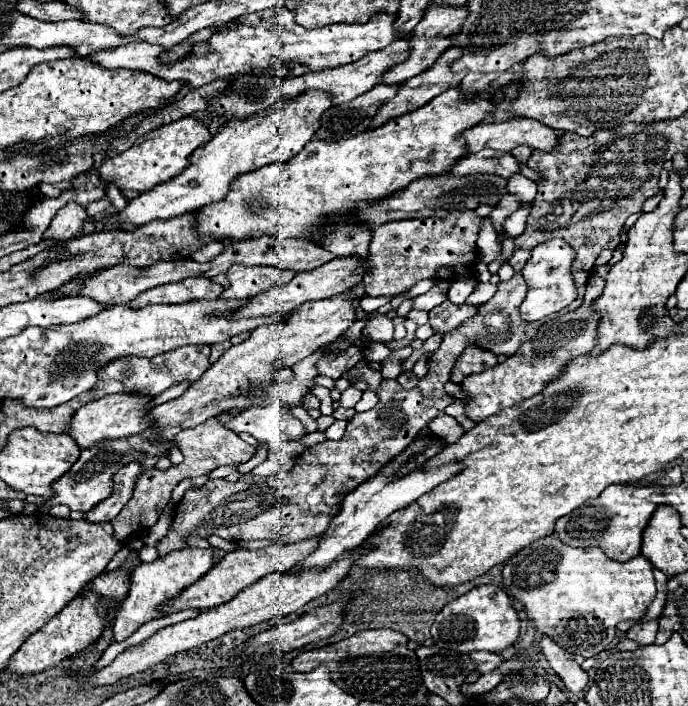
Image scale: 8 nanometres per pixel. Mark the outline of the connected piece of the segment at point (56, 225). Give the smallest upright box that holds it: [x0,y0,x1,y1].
[44,204,88,246]

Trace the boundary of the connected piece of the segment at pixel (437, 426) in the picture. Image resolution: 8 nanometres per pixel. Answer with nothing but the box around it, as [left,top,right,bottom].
[432,414,465,444]

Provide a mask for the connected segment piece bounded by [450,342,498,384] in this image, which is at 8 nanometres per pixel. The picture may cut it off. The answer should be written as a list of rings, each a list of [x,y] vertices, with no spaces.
[[[470,344],[464,348],[464,352],[460,354],[460,358],[456,360],[454,368],[452,368],[452,382],[454,384],[460,384],[468,374],[474,374],[474,372],[480,372],[480,370],[486,370],[486,368],[492,368],[498,364],[498,356],[476,346],[476,344]]]

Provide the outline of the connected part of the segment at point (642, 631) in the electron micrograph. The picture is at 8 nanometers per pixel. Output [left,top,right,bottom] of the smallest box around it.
[626,620,658,644]

